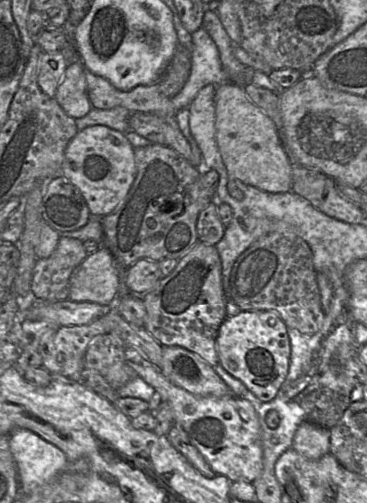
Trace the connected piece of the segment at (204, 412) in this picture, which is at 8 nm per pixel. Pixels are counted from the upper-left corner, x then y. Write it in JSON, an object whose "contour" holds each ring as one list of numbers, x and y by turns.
{"contour":[[132,347,125,349,125,362,147,384,158,391,165,401,169,402,174,414,174,423,180,425,188,434,191,443,209,464,216,475,223,475,230,481,254,482,263,472,263,449,260,438,260,422,252,404,246,399,229,395,226,397,196,397,184,389,175,386,161,372,161,369,152,364,138,350]]}

